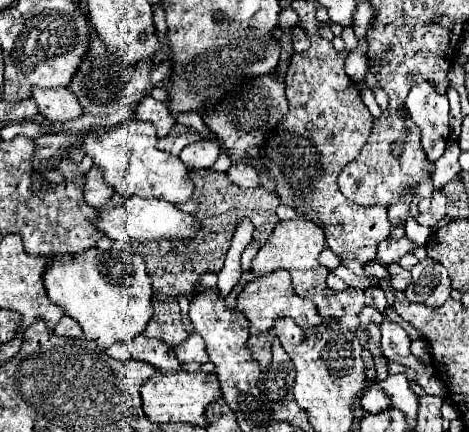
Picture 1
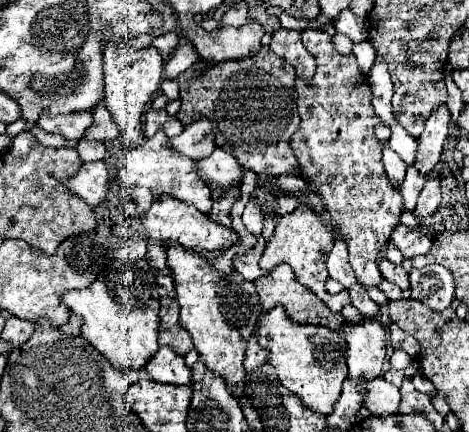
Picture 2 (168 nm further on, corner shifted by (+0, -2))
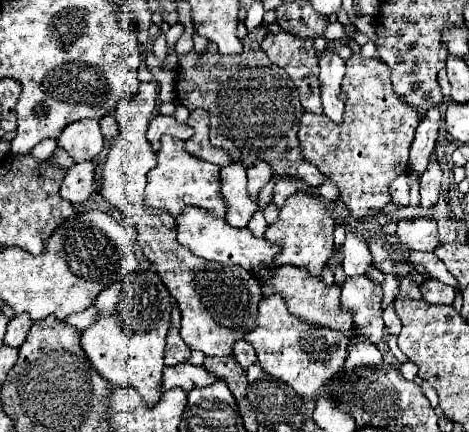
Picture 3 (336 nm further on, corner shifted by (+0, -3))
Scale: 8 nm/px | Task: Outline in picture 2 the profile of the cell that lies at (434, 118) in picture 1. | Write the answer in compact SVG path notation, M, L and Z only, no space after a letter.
M447 105L437 107L431 117L425 123L425 131L419 135L417 139L417 155L415 155L415 169L419 171L419 175L429 175L435 165L439 163L439 155L447 137L447 127L449 127L449 119L451 113L447 109Z

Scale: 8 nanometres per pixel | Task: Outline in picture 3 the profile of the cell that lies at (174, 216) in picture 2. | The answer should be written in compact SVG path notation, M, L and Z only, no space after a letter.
M187 206L177 216L177 240L187 246L195 256L213 260L219 264L237 264L249 272L259 272L261 266L273 268L273 256L279 252L277 244L269 244L265 238L255 238L247 228L233 228L223 218L209 214L207 210Z

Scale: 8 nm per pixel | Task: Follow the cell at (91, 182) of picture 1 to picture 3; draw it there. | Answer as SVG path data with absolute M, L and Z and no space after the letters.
M93 162L73 164L67 170L67 174L65 174L63 182L61 182L59 194L65 200L69 200L71 204L81 204L93 192L93 178L95 178L95 166L93 166Z

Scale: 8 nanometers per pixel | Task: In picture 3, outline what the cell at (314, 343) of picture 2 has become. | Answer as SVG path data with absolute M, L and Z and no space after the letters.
M267 296L259 302L259 322L257 328L251 330L245 340L255 348L259 366L283 380L287 386L291 386L303 400L317 398L323 388L331 382L331 378L343 370L343 364L347 360L347 344L349 338L345 332L331 330L331 328L317 328L309 326L307 322L301 322L299 318L291 316L287 312L287 304L281 296Z

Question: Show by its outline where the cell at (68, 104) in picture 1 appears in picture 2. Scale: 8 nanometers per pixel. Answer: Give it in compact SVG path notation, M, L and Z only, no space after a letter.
M47 111L39 117L39 127L47 133L59 133L65 137L65 141L81 141L85 137L87 127L93 123L91 113L67 113L51 117Z

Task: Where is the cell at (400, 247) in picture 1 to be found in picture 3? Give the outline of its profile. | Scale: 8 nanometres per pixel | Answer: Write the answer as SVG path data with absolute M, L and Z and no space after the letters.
M411 218L397 222L397 238L411 250L433 252L439 246L439 232L435 220Z

